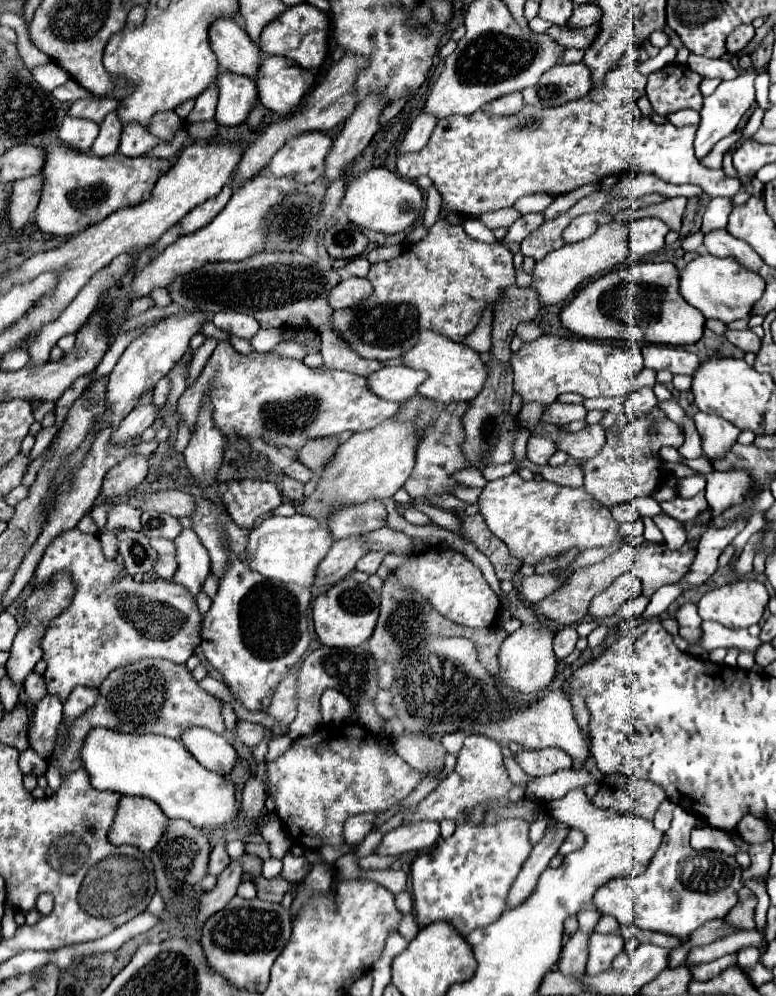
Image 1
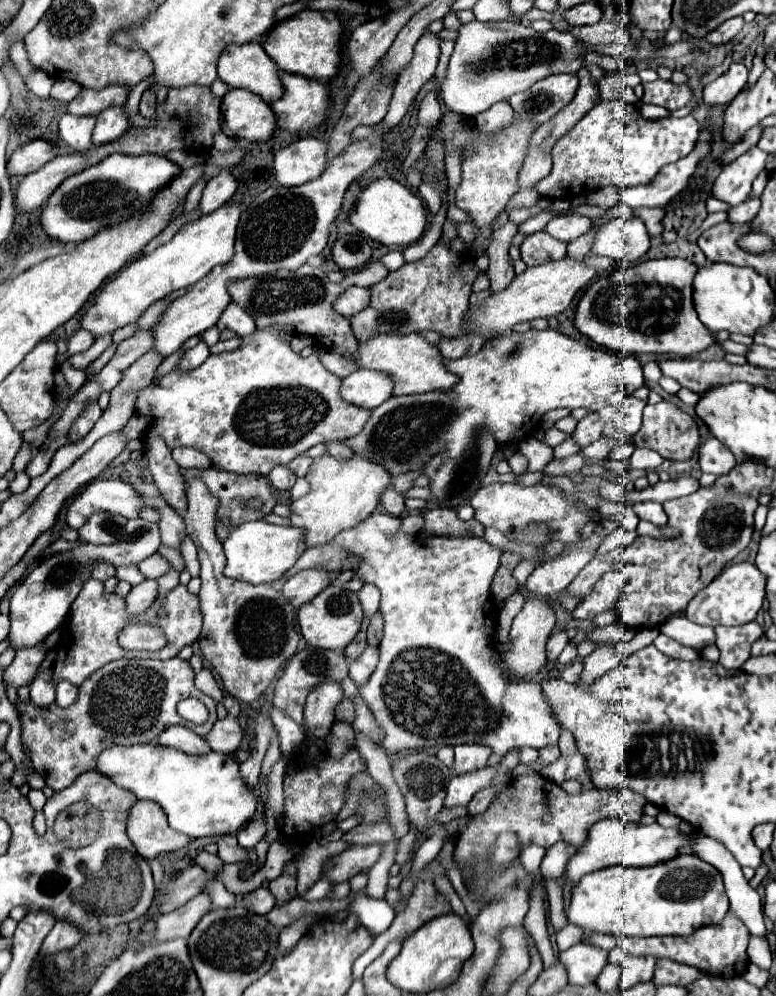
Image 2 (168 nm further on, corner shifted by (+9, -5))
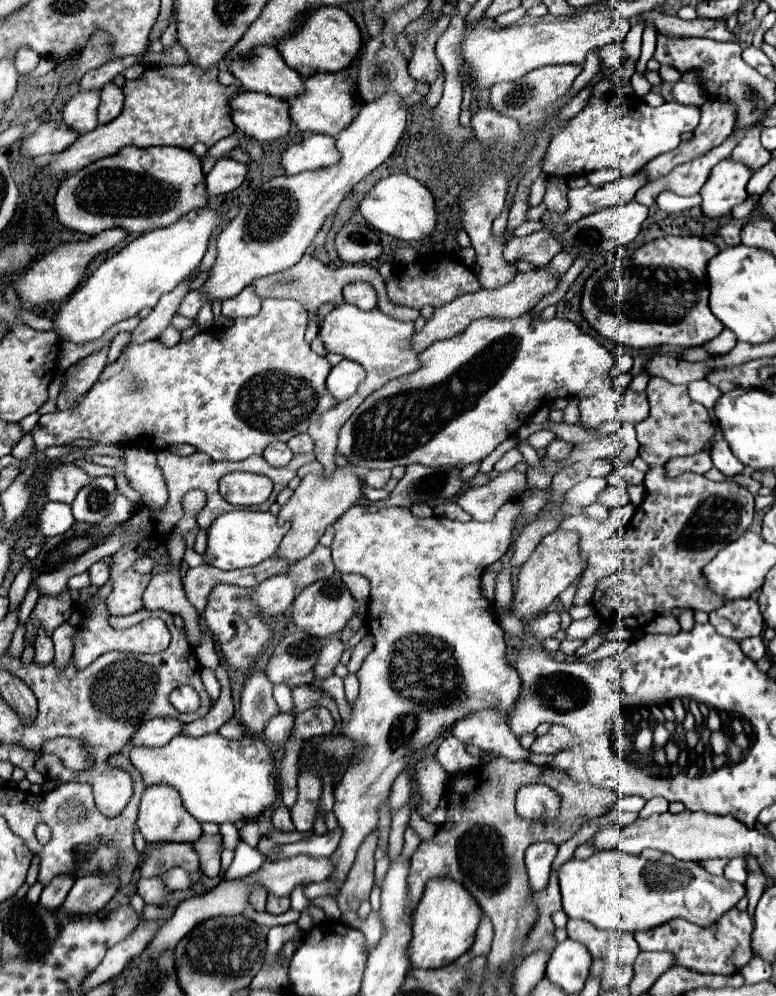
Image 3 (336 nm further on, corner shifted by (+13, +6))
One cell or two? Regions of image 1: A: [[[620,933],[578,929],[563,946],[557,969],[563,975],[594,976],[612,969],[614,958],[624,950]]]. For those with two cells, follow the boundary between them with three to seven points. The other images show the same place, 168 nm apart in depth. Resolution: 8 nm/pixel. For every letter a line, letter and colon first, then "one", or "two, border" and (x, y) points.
A: two, border (592, 932), (588, 938), (588, 954), (584, 970), (586, 973)

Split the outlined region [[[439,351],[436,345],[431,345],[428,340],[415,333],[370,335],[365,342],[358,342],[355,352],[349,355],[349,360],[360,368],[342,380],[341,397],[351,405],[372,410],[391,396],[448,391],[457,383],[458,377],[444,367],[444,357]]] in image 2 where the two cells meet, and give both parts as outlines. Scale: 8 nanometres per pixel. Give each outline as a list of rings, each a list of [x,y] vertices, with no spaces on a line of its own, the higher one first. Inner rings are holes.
[[[381,333],[368,336],[365,342],[358,342],[349,360],[362,369],[379,371],[392,379],[392,396],[414,395],[428,391],[448,391],[457,383],[458,377],[444,367],[444,357],[436,345],[431,345],[421,335],[410,333]]]
[[[359,368],[347,375],[340,387],[341,397],[351,405],[375,409],[392,396],[392,379],[379,371]]]

